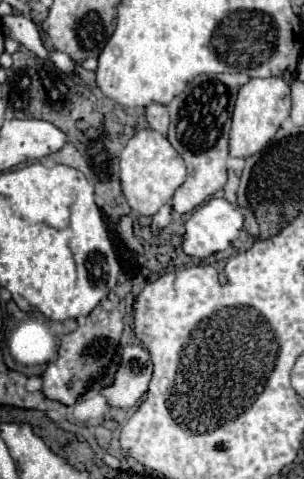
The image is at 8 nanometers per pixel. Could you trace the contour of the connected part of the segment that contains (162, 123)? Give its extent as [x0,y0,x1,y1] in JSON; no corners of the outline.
[146,104,168,134]

